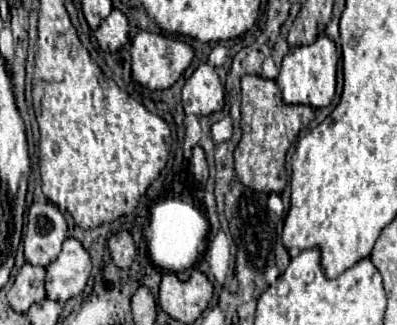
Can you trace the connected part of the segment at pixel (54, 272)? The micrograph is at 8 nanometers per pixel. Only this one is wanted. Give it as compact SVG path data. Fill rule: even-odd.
M67 238L63 250L53 264L47 266L45 290L47 298L59 304L79 296L85 290L87 278L91 274L91 258L79 240Z

